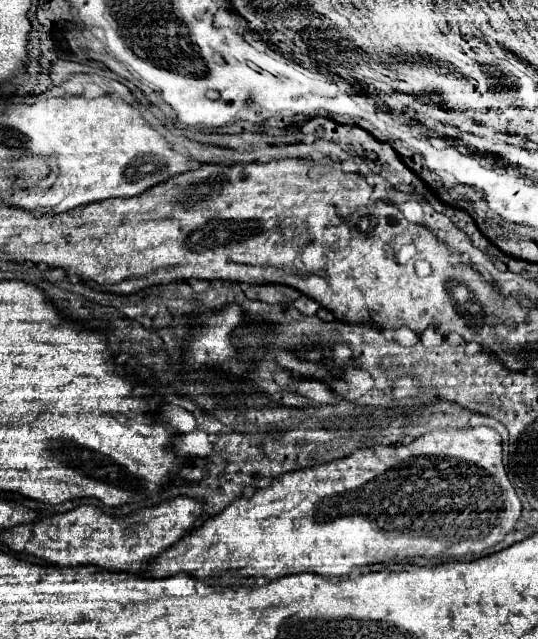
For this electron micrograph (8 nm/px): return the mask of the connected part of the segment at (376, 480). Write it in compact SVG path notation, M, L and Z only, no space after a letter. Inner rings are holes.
M444 427L444 429L436 429L430 431L418 439L414 439L410 445L378 445L378 447L364 447L354 451L348 457L330 461L330 463L322 463L322 465L314 465L308 469L300 469L300 471L292 471L292 473L284 473L278 479L272 479L270 487L258 489L250 499L240 497L236 501L232 501L222 513L210 517L208 521L204 521L202 527L198 527L194 533L186 533L178 543L174 543L174 547L168 547L166 551L162 551L160 555L156 555L154 559L150 559L148 569L140 571L140 577L152 577L152 579L164 579L164 577L172 577L176 573L186 573L186 575L194 575L196 571L206 571L208 575L242 575L242 577L266 577L270 579L278 579L278 577L286 577L292 573L316 573L322 577L346 577L352 573L354 567L364 567L364 565L374 565L374 563L386 563L388 559L406 559L406 557L428 557L428 559L436 559L436 557L464 557L468 555L468 535L472 531L472 527L476 529L480 525L480 551L482 551L482 539L484 539L484 549L492 547L496 543L500 543L506 533L510 533L516 525L516 521L520 519L520 499L512 487L512 483L508 481L506 469L502 465L502 439L498 435L498 431L490 429L490 427L466 427L466 429L452 429L452 427Z

